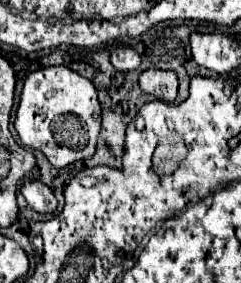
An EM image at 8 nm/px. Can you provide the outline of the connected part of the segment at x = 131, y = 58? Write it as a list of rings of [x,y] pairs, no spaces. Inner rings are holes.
[[[121,46],[111,52],[111,64],[121,72],[131,72],[131,70],[139,68],[141,58],[131,46]]]

